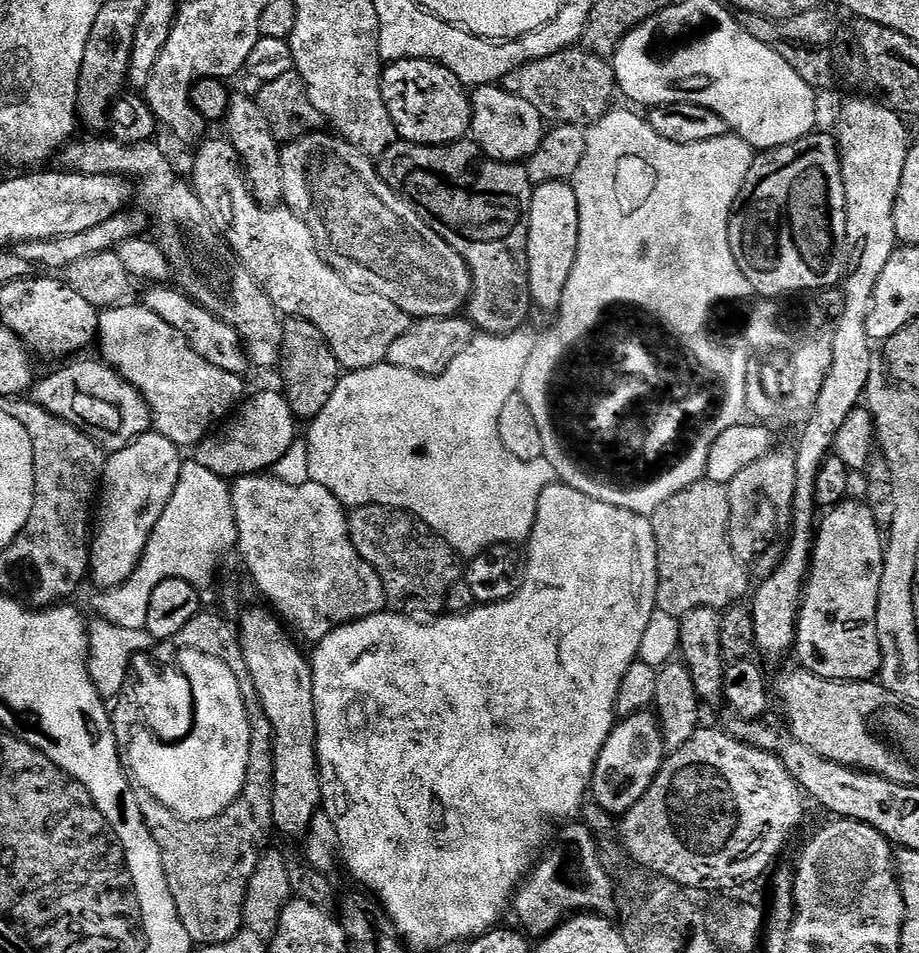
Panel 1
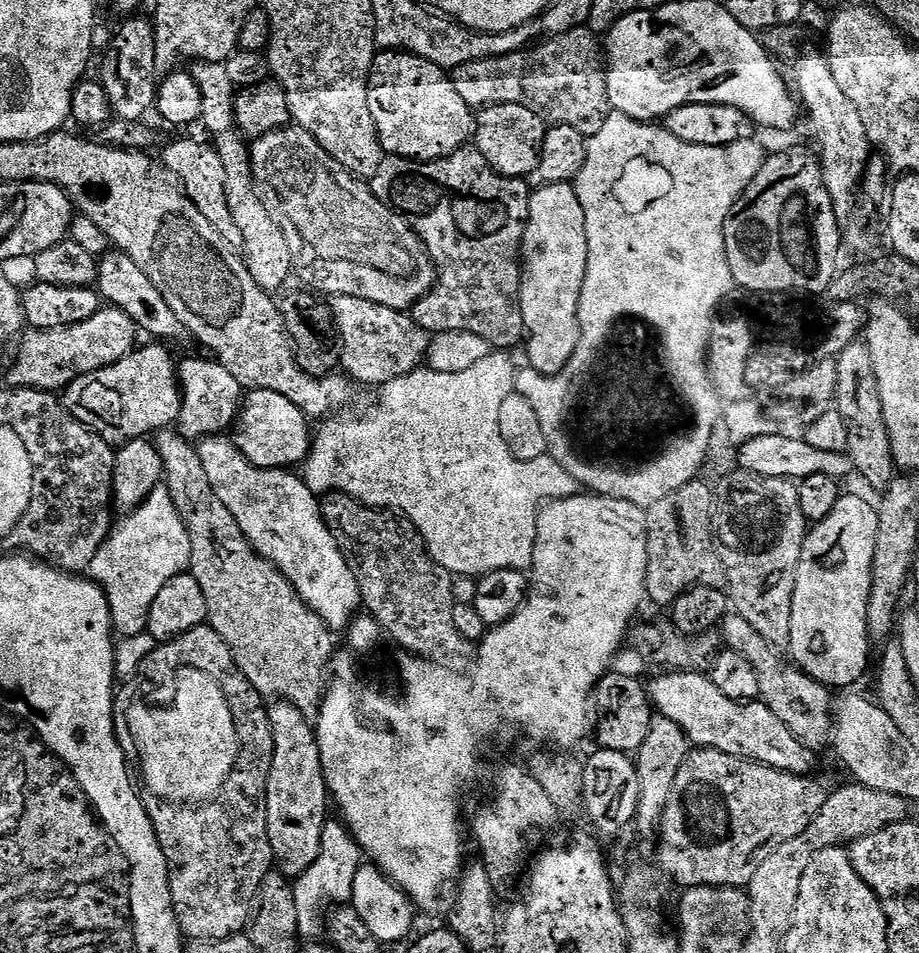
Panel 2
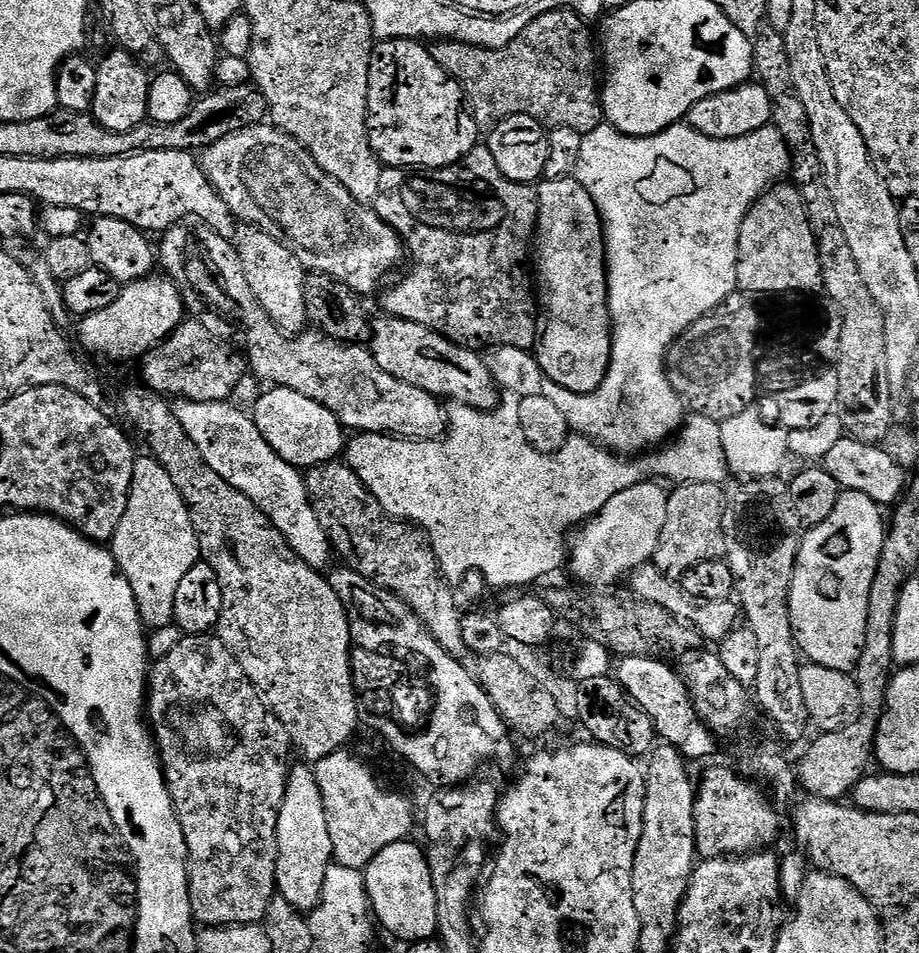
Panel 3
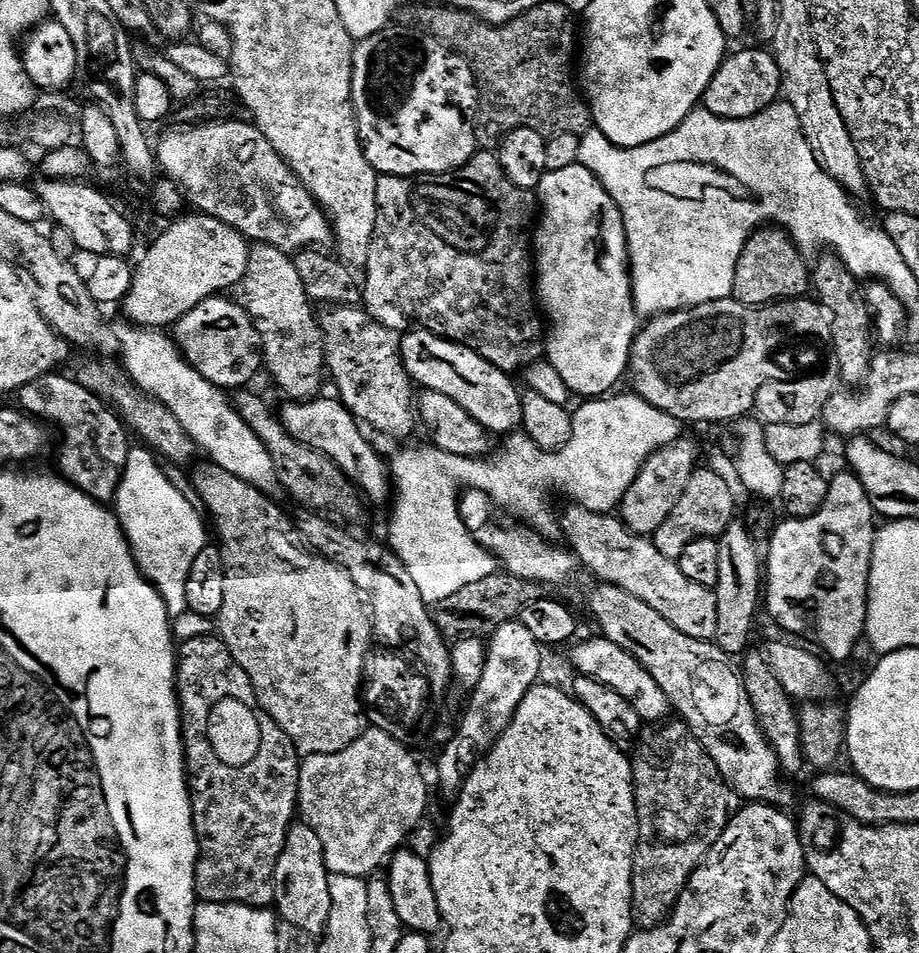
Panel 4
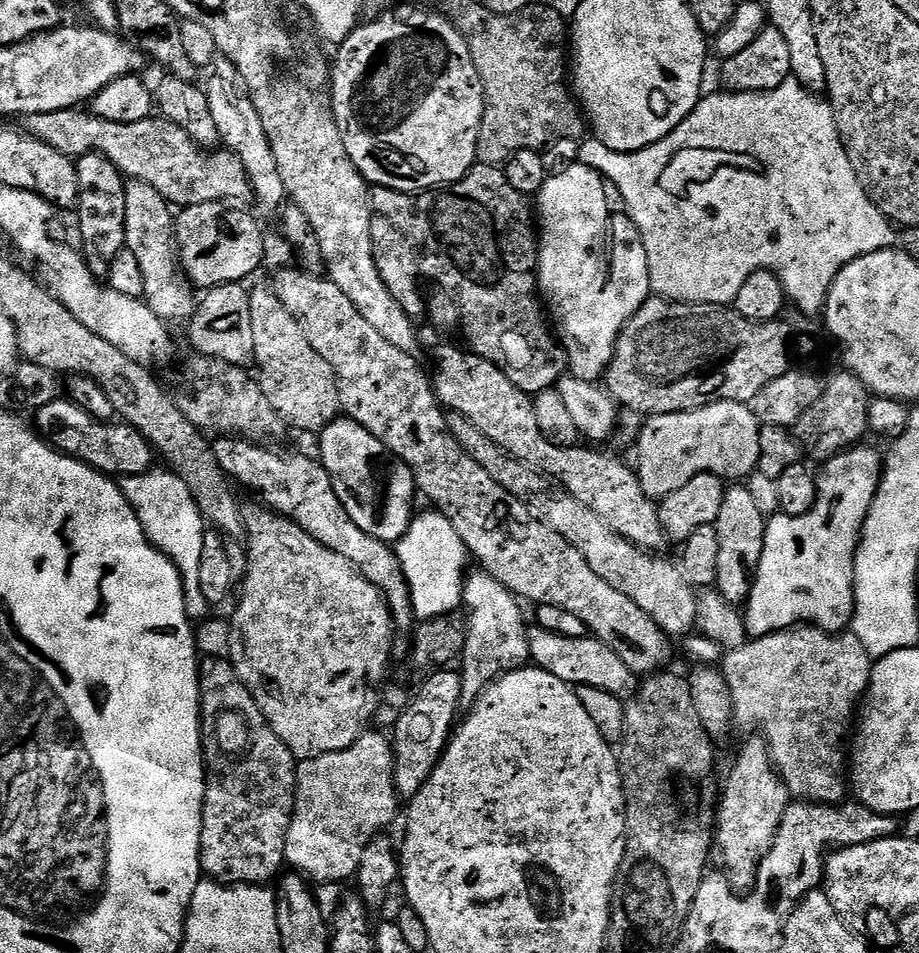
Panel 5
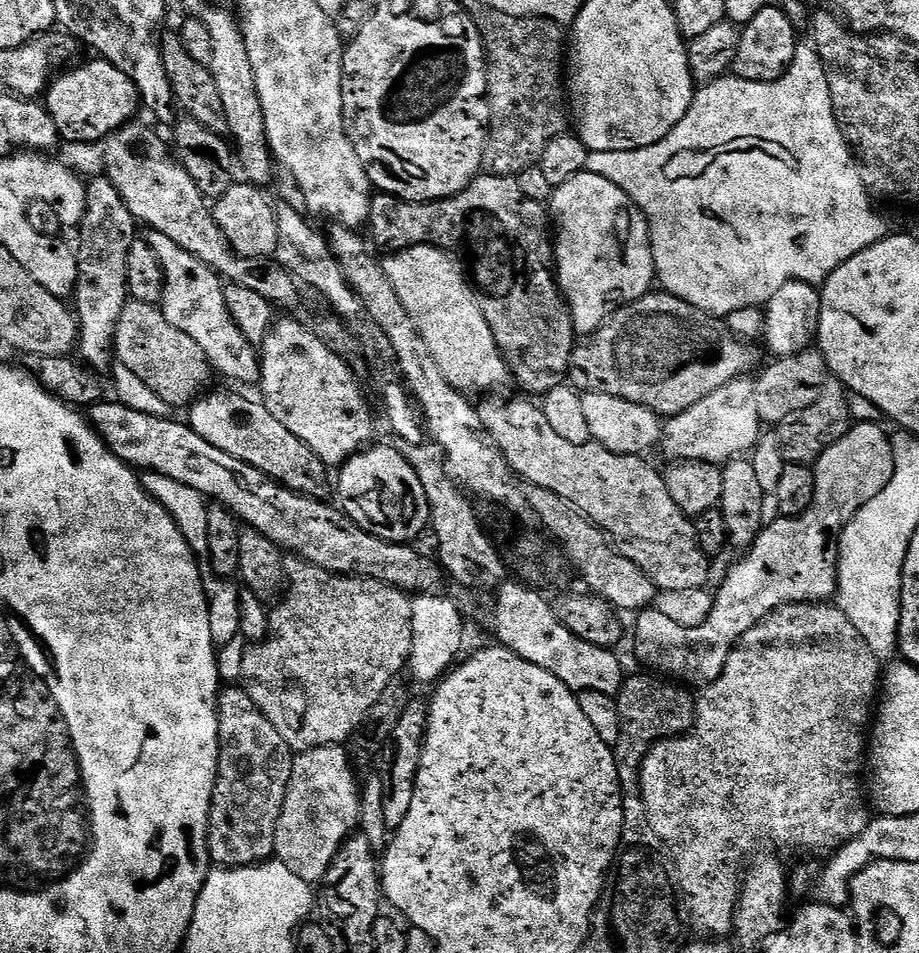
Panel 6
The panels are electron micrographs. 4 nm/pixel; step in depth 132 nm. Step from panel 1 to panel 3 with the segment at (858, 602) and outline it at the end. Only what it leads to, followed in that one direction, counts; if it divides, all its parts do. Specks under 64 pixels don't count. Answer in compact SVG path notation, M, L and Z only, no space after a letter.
M841 491L838 498L838 506L834 506L834 511L831 512L830 518L826 518L826 522L807 529L803 533L800 541L800 549L796 555L796 565L794 566L794 576L790 582L790 598L788 599L788 605L790 606L790 626L796 639L796 647L811 663L818 666L830 666L830 670L842 670L843 672L851 673L855 669L858 658L862 658L862 646L866 642L870 586L874 586L874 574L878 570L878 562L882 554L884 534L886 531L886 516L880 513L879 506L870 497L871 495L868 492Z

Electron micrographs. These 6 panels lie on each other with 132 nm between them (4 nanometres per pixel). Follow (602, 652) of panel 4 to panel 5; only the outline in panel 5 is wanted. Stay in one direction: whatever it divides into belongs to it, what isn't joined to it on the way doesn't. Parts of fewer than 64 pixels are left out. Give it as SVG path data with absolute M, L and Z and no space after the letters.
M533 627L528 633L530 660L535 667L554 674L562 682L573 686L598 686L598 690L606 690L625 702L636 695L638 674L610 650L601 640L591 635L582 638L562 638L558 634L550 634L546 630Z

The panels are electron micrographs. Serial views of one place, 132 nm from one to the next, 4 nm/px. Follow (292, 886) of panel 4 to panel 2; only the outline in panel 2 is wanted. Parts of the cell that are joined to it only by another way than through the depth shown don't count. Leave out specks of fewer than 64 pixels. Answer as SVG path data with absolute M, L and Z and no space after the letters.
M276 702L268 712L268 721L272 724L274 737L274 754L268 775L268 837L272 843L273 857L278 861L279 871L289 878L301 876L310 866L314 866L314 858L318 858L318 850L322 846L322 830L330 819L330 793L328 783L322 770L320 747L316 737L316 729L311 719L307 720L305 709L289 702Z

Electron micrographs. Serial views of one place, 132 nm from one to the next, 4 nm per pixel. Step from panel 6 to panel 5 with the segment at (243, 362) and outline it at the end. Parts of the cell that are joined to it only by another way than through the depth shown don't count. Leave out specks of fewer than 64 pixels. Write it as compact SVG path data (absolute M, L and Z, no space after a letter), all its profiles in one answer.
M128 180L126 183L124 247L130 250L130 254L136 255L142 275L146 277L146 290L142 298L150 306L150 310L154 310L154 314L158 314L158 318L165 322L191 321L196 313L198 296L180 267L173 205L169 204L162 194L158 194L154 186L141 180Z

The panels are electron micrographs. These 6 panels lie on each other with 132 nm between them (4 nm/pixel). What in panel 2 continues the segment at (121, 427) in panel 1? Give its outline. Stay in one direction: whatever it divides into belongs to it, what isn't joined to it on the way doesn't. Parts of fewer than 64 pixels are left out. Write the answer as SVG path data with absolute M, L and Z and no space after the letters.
M152 342L149 348L137 347L126 358L102 370L82 374L82 378L69 384L63 393L62 400L68 411L109 442L142 440L161 430L171 429L179 421L180 407L184 404L184 398L181 381L178 379L178 364L172 361L171 354L160 344L163 343Z

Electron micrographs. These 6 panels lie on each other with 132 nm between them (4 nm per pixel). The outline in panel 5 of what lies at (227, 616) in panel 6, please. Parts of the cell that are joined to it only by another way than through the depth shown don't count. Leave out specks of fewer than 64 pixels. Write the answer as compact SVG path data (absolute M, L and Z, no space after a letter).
M153 470L137 476L123 477L122 487L146 530L148 541L158 550L162 550L162 554L170 557L180 571L180 576L184 579L186 614L189 620L203 622L210 616L210 605L206 594L202 594L198 579L206 521L198 510L194 494L190 494L190 486L186 486L186 482L182 482L182 478L178 478L175 471L163 471Z

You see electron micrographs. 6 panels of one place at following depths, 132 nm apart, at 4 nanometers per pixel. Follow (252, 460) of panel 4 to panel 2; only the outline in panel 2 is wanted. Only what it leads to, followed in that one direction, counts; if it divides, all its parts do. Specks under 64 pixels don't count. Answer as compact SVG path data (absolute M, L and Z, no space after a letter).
M224 434L206 436L198 444L198 451L202 458L202 470L206 470L206 478L210 478L218 498L226 502L226 506L234 514L238 524L242 526L252 547L265 560L272 561L279 568L280 572L298 590L300 597L327 622L328 627L333 630L347 629L362 608L360 577L357 569L350 563L337 533L325 519L324 509L317 493L311 492L297 473L295 476L295 471L283 468L259 468L252 464L240 452L235 439L228 437L227 440L226 437L227 435Z

